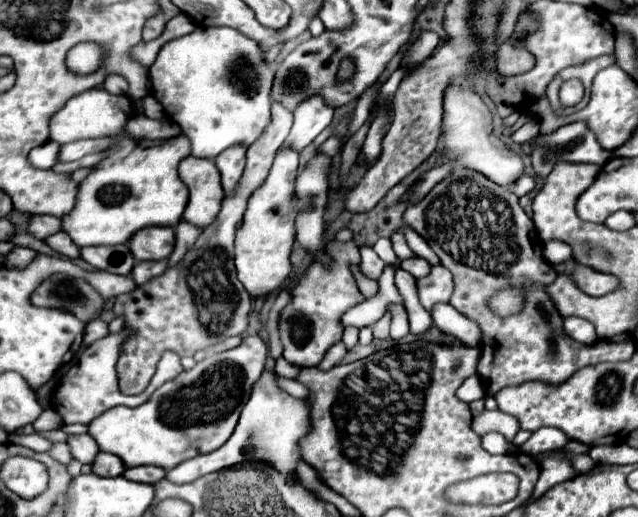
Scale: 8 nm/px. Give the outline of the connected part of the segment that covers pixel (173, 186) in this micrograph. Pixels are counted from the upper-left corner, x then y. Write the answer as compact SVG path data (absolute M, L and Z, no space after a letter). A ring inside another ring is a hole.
M175 136L165 140L127 140L115 144L111 154L95 166L95 170L81 182L77 206L71 214L63 218L63 230L79 246L117 246L127 244L129 238L147 226L177 226L189 200L189 190L181 182L177 166L191 154L189 140L185 136Z

